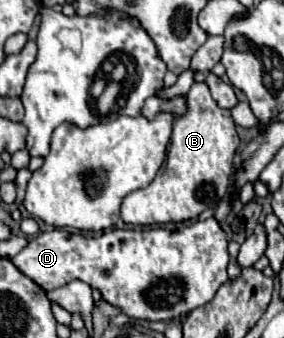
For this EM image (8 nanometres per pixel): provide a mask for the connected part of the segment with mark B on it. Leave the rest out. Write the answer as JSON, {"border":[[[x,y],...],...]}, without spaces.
{"border":[[[195,83],[187,93],[187,113],[173,123],[167,161],[153,183],[123,199],[121,219],[127,225],[161,225],[197,219],[205,209],[215,209],[227,193],[233,157],[239,145],[235,123],[227,109],[221,109],[205,83]]]}

